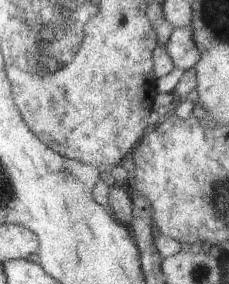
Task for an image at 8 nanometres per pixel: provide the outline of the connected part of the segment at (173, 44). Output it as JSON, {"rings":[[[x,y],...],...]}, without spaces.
{"rings":[[[174,27],[165,48],[176,67],[184,71],[195,68],[200,51],[190,28]]]}

